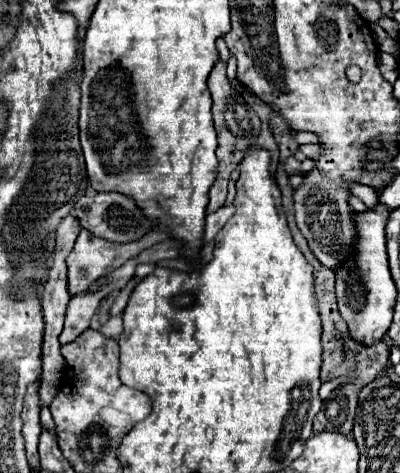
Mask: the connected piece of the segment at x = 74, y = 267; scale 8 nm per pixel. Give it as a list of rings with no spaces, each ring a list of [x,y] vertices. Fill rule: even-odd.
[[[82,228],[80,234],[78,234],[78,238],[76,238],[76,244],[74,244],[72,252],[66,258],[66,264],[68,264],[68,292],[70,292],[70,296],[86,294],[98,282],[98,278],[108,276],[110,272],[114,272],[116,268],[120,268],[126,260],[138,256],[138,252],[142,252],[144,248],[148,248],[148,246],[160,242],[160,240],[166,240],[168,236],[170,236],[170,232],[156,228],[156,230],[150,230],[142,240],[130,242],[130,244],[126,244],[126,248],[118,248],[118,244],[102,240],[102,238],[94,238],[92,232],[88,232],[86,228]]]

